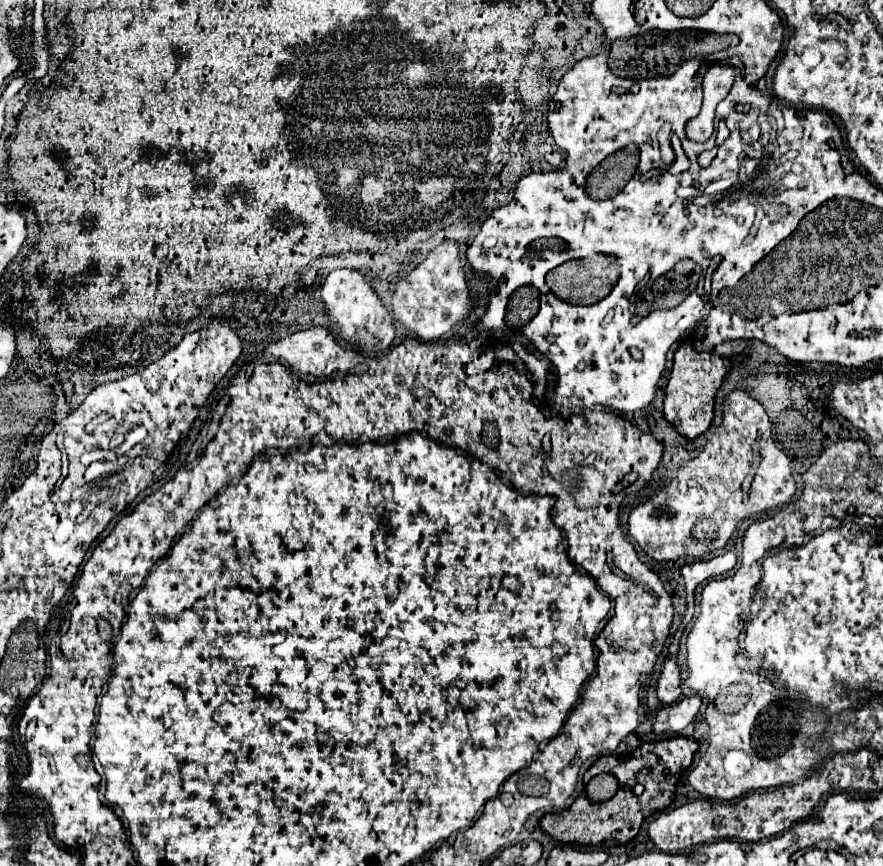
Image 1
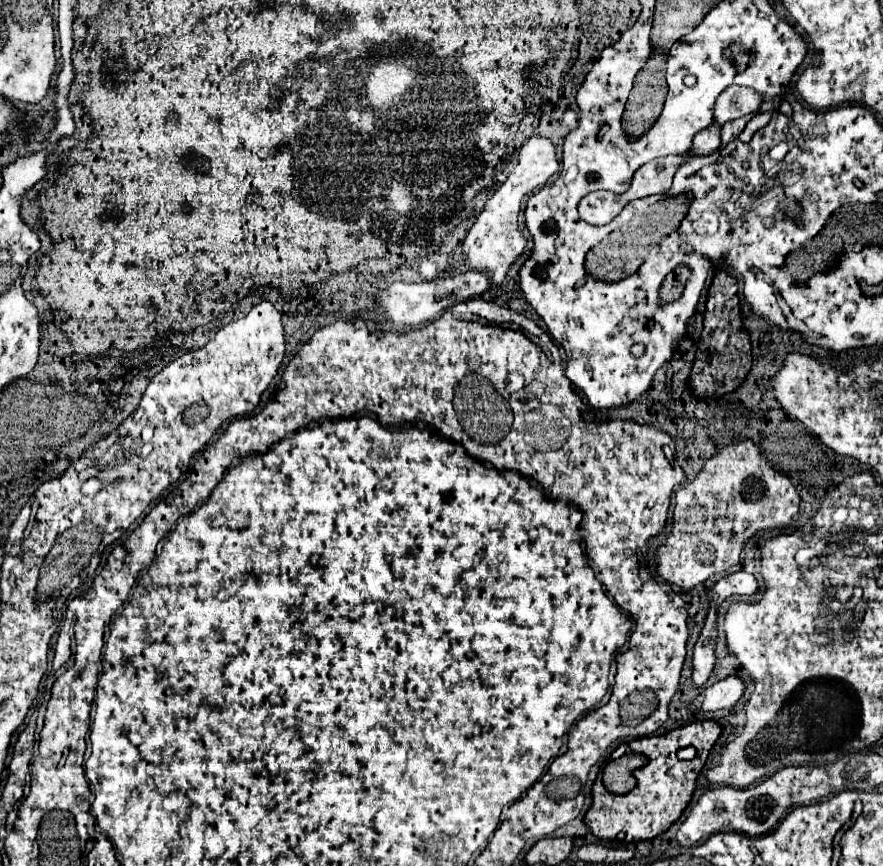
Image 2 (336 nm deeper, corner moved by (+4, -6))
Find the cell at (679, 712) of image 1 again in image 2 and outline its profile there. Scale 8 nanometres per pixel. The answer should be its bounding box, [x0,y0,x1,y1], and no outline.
[692,677,744,713]

